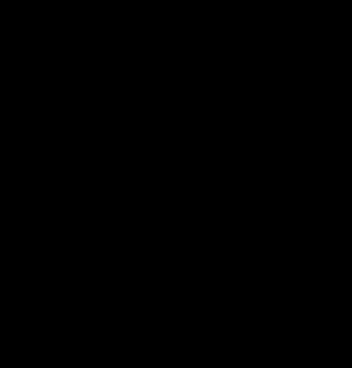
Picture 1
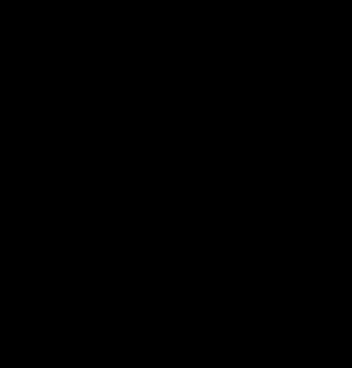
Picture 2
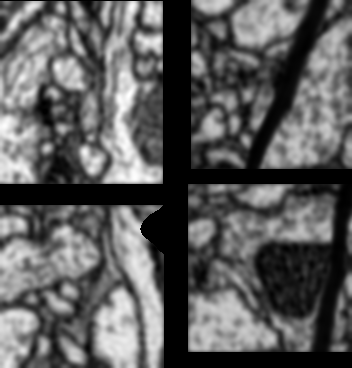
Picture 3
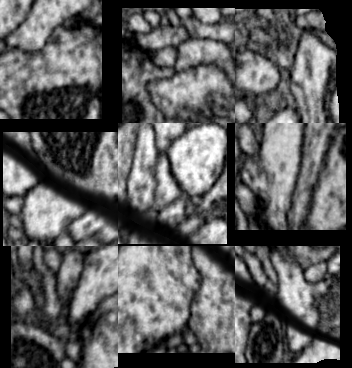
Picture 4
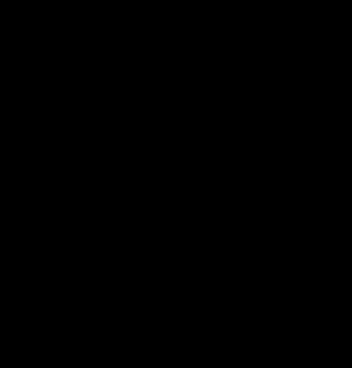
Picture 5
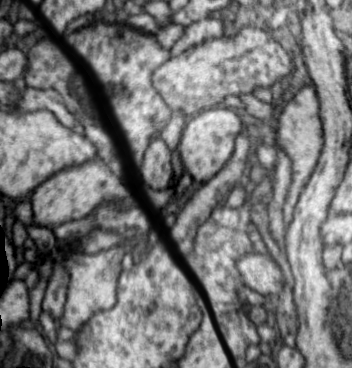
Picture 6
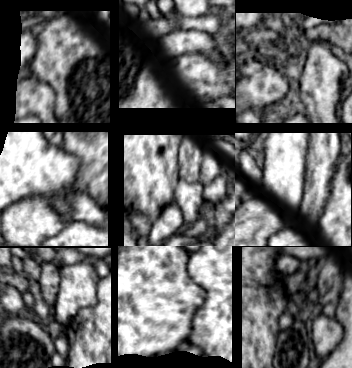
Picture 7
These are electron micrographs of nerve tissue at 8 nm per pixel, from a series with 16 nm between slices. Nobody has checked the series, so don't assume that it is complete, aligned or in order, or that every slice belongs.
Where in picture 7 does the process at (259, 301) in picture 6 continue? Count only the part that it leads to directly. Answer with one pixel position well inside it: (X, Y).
(287, 266)

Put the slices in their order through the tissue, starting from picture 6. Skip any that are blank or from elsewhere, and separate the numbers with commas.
6, 3, 7, 4

